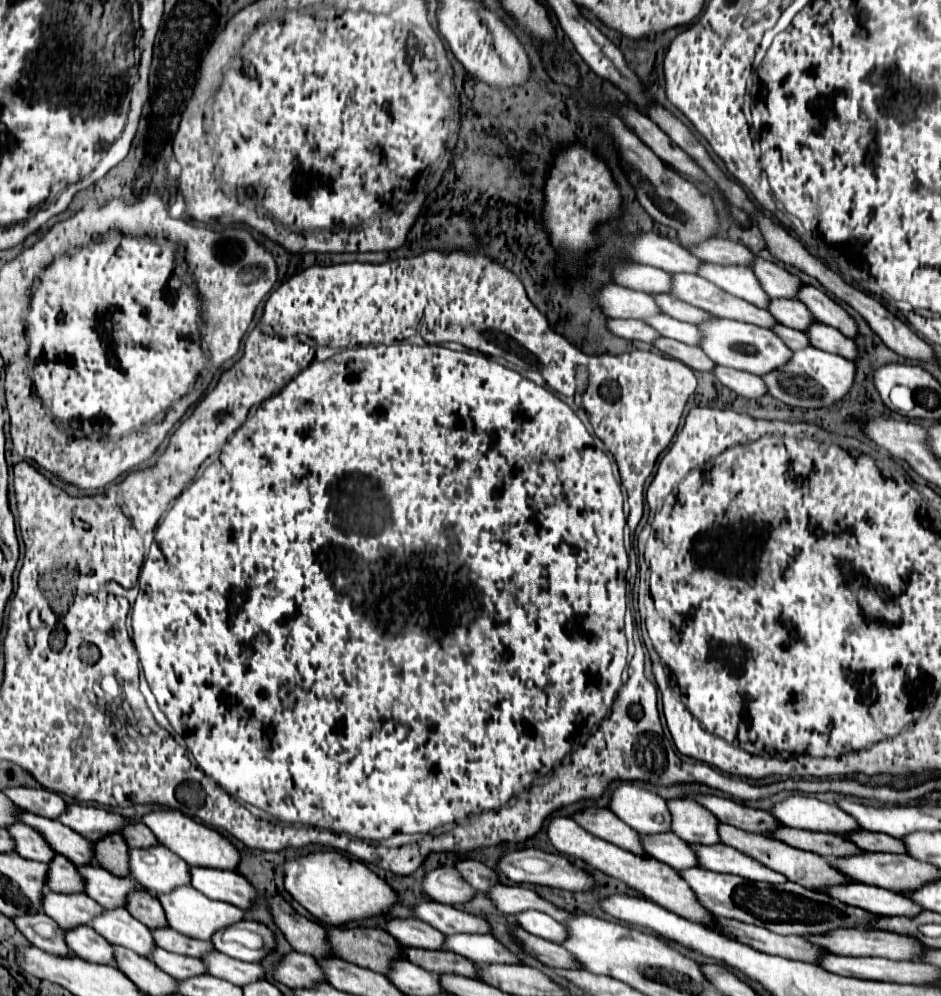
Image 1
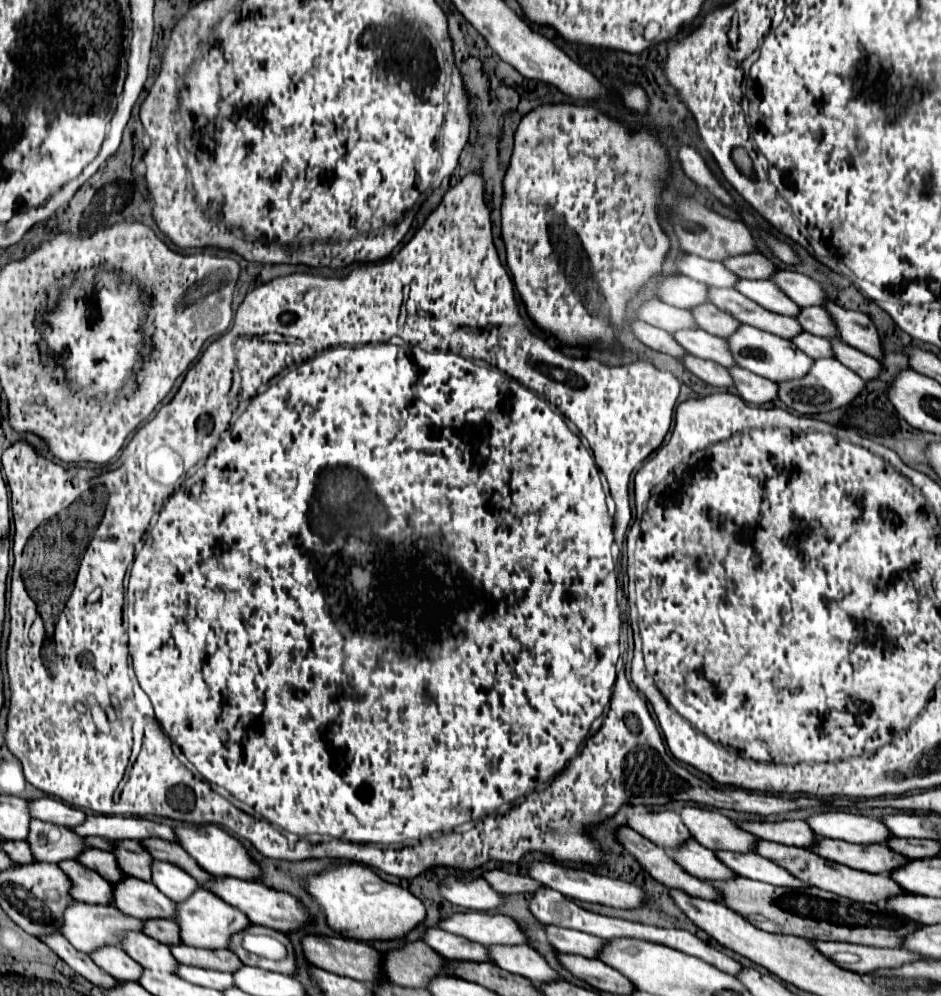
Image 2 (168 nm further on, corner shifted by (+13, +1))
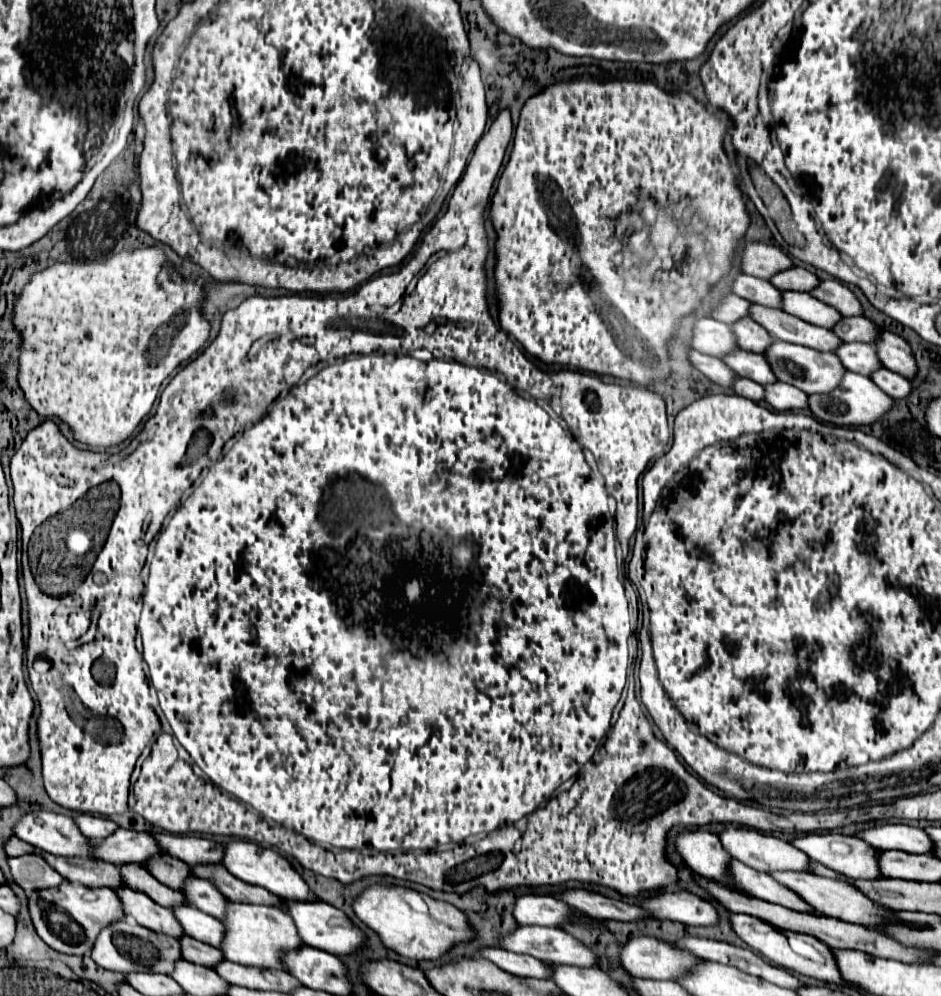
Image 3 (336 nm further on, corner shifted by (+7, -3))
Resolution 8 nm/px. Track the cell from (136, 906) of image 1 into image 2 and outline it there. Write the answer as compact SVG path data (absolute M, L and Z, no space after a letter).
M145 920L145 930L147 936L155 938L157 942L163 942L167 946L175 946L181 942L179 936L179 926L173 920Z

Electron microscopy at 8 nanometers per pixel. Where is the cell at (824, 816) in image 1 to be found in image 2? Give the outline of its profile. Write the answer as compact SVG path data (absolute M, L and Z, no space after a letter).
M843 810L813 814L807 818L807 824L815 834L823 838L843 840L851 844L881 844L891 838L889 828L879 818L849 814Z

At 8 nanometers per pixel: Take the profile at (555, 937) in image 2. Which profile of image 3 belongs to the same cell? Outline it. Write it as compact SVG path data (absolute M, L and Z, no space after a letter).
M639 936L629 938L619 950L619 966L625 968L631 976L669 980L687 972L697 956L677 950L657 938Z

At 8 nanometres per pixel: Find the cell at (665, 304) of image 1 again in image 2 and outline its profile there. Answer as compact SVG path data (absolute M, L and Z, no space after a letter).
M713 304L693 308L691 312L693 312L699 328L703 328L705 332L711 332L715 336L721 336L721 338L729 338L731 332L741 326L739 320L731 318L731 314L727 314L725 310L717 308Z

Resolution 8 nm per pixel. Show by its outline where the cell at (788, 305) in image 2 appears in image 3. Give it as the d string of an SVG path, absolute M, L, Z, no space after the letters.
M797 290L781 292L781 310L823 328L831 328L833 324L837 324L837 320L841 320L837 310L815 300L811 294L797 292Z

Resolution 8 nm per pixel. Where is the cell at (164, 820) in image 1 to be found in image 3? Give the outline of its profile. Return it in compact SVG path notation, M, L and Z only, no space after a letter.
M231 840L231 842L225 842L223 848L225 848L225 852L223 852L221 864L225 864L225 868L239 880L253 884L253 886L261 886L269 892L275 892L275 896L279 896L283 900L315 900L313 894L309 892L307 884L303 882L303 878L291 868L291 864L277 850L263 848L255 842L247 842L247 840Z

